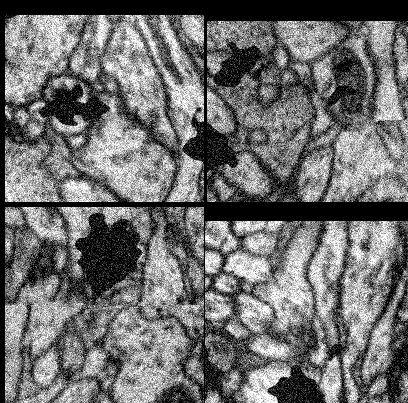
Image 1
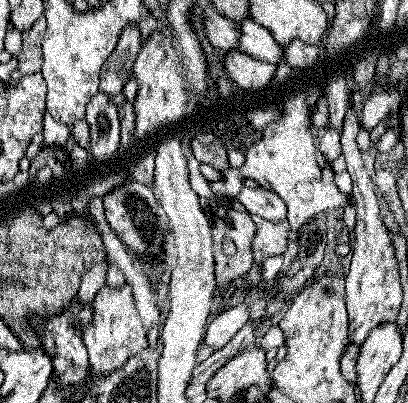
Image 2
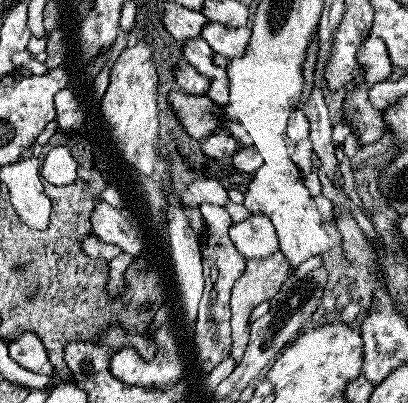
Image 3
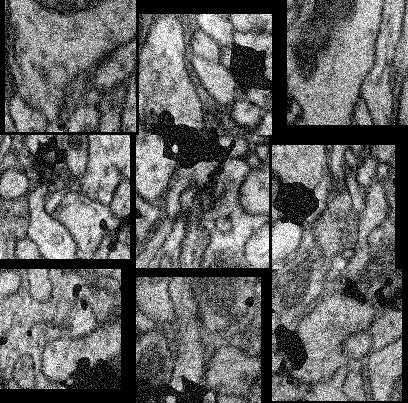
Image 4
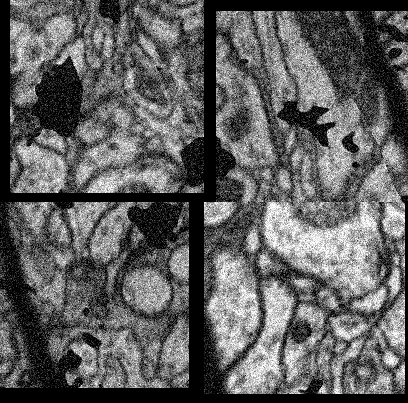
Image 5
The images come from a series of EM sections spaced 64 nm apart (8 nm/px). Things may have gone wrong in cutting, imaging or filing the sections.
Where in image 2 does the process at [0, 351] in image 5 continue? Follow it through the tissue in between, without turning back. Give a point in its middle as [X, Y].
[243, 381]

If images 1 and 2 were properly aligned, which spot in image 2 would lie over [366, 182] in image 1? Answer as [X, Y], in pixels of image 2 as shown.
[121, 364]

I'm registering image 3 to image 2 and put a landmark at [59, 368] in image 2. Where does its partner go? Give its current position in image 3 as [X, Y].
[101, 400]

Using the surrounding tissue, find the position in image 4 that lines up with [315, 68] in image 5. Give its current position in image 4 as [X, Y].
[338, 66]

